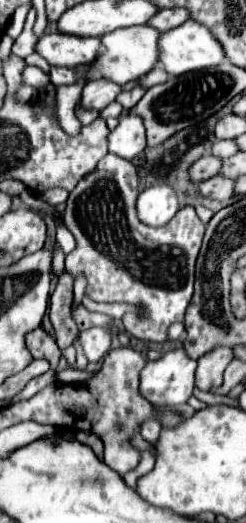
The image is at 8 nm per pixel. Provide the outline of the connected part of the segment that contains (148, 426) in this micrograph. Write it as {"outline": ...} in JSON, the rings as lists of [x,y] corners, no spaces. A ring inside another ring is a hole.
{"outline":[[[149,418],[149,420],[143,420],[143,426],[139,428],[139,434],[141,434],[143,438],[147,438],[147,442],[157,444],[157,438],[159,438],[161,429],[162,425],[159,418]]]}

